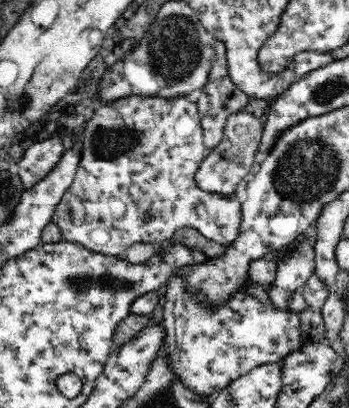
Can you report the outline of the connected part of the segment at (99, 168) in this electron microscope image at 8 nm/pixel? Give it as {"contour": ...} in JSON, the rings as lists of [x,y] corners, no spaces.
{"contour":[[[131,95],[114,100],[95,110],[92,118],[87,120],[85,128],[80,132],[80,138],[82,141],[82,151],[80,152],[80,161],[74,181],[69,190],[65,191],[61,202],[57,204],[51,220],[61,229],[62,241],[81,244],[84,248],[95,253],[123,257],[125,250],[133,244],[147,242],[161,246],[163,242],[170,240],[177,230],[183,230],[183,228],[195,228],[207,240],[225,246],[231,245],[239,237],[242,226],[242,203],[239,202],[235,193],[229,194],[229,196],[207,193],[198,187],[194,179],[199,165],[211,152],[211,149],[207,149],[204,145],[204,132],[200,124],[200,114],[194,96],[179,95],[178,98],[164,99],[161,97]]]}

